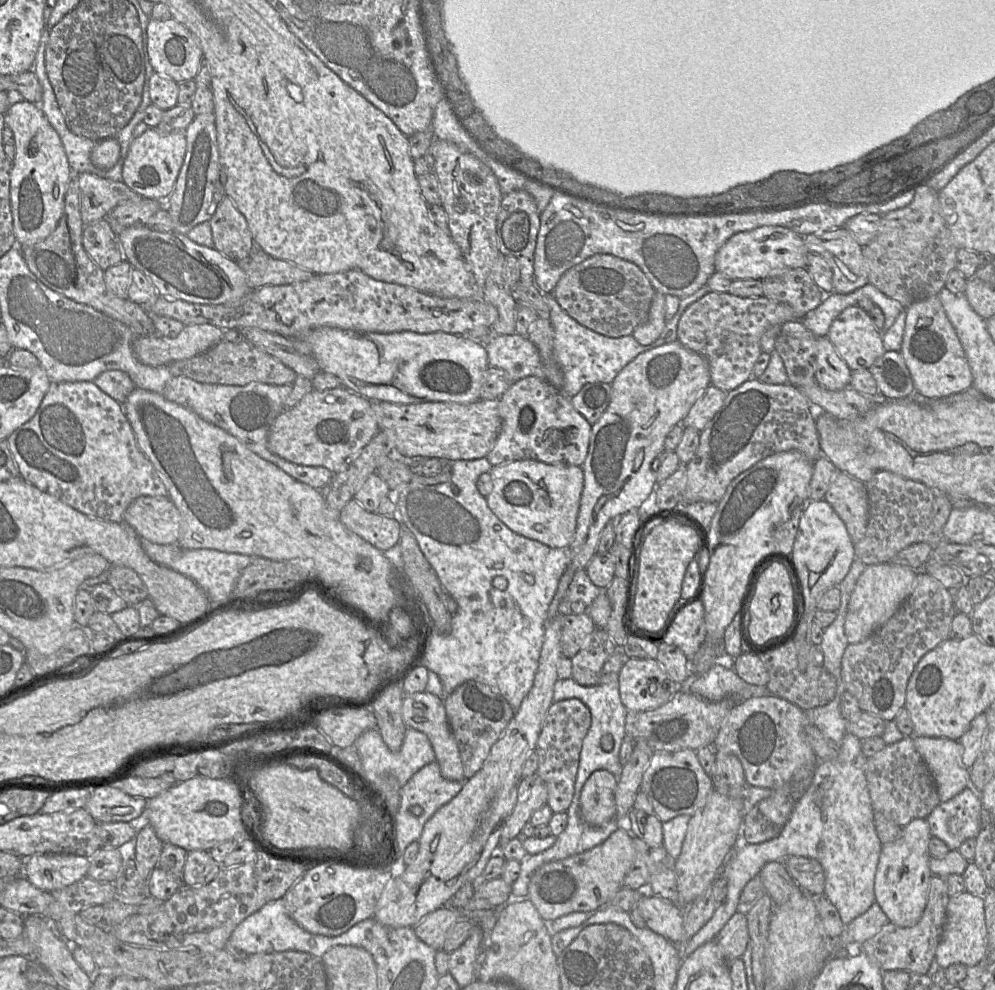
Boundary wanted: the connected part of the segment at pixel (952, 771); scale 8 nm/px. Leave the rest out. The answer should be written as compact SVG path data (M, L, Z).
M914 736L913 739L936 782L941 803L952 799L966 787L975 789L969 768L963 763L964 747L959 741L925 736Z

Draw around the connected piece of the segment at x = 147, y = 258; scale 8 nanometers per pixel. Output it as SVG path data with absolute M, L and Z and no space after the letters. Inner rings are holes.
M142 225L124 229L119 233L118 240L124 253L124 261L129 262L133 269L141 271L152 282L159 296L194 304L222 305L237 302L252 291L242 263L228 259L214 247L193 242L186 234L158 232Z

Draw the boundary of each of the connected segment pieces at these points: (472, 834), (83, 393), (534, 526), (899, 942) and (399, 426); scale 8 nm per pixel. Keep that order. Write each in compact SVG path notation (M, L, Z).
M566 597L566 600L559 606L558 615L547 624L533 686L501 737L491 747L490 754L484 761L483 766L473 777L465 781L462 790L451 801L439 808L425 823L418 840L419 850L415 860L407 865L402 874L392 877L386 883L373 914L373 918L382 925L390 928L414 928L429 913L442 906L448 906L452 896L464 884L474 882L483 872L490 857L498 852L504 825L514 810L518 789L524 779L522 775L523 765L529 754L535 752L543 721L549 708L554 703L554 685L559 679L557 668L560 659L563 657L561 651L563 617L572 614L570 603Z
M93 381L51 382L49 389L43 397L34 416L15 429L9 437L7 437L7 441L13 459L18 466L20 477L37 487L39 490L60 499L65 504L93 519L107 522L121 522L123 521L123 516L127 507L136 498L140 496L168 497L167 489L158 472L155 470L151 461L138 447L135 434L125 415L123 405L104 393Z
M525 459L495 466L490 474L492 490L487 497L488 506L510 530L550 548L569 548L576 532L584 488L581 467Z
M931 876L928 900L920 920L914 926L906 928L887 922L876 935L861 944L862 952L883 972L902 970L927 974L942 938L949 899L950 895L944 878Z
M478 400L469 404L373 402L373 409L380 431L386 433L389 440L389 450L400 457L421 456L448 461L486 458L501 429L498 400Z

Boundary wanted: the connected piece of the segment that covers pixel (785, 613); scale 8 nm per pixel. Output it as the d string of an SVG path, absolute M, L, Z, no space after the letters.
M778 562L771 564L759 576L755 592L748 606L749 638L758 644L783 634L792 620L793 596L792 586L786 568Z

